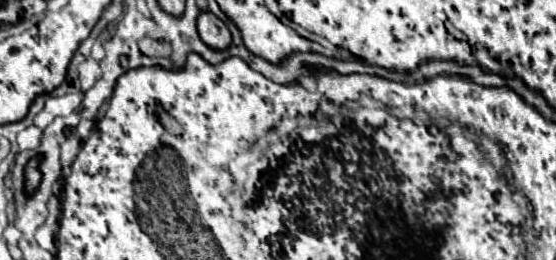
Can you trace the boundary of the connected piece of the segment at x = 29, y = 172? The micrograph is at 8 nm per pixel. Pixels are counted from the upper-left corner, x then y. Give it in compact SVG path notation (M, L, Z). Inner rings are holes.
M31 159L27 163L27 169L25 169L25 177L27 177L27 191L33 193L41 182L42 175L39 169L35 169L35 159Z

